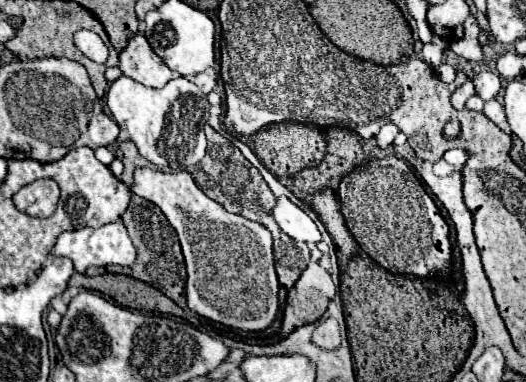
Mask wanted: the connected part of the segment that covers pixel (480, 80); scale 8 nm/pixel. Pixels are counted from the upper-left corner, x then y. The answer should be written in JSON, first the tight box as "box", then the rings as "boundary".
{"box":[475,73,501,101],"boundary":[[[479,73],[475,77],[475,87],[477,87],[477,95],[483,101],[495,99],[501,91],[501,77],[497,77],[497,73]]]}

